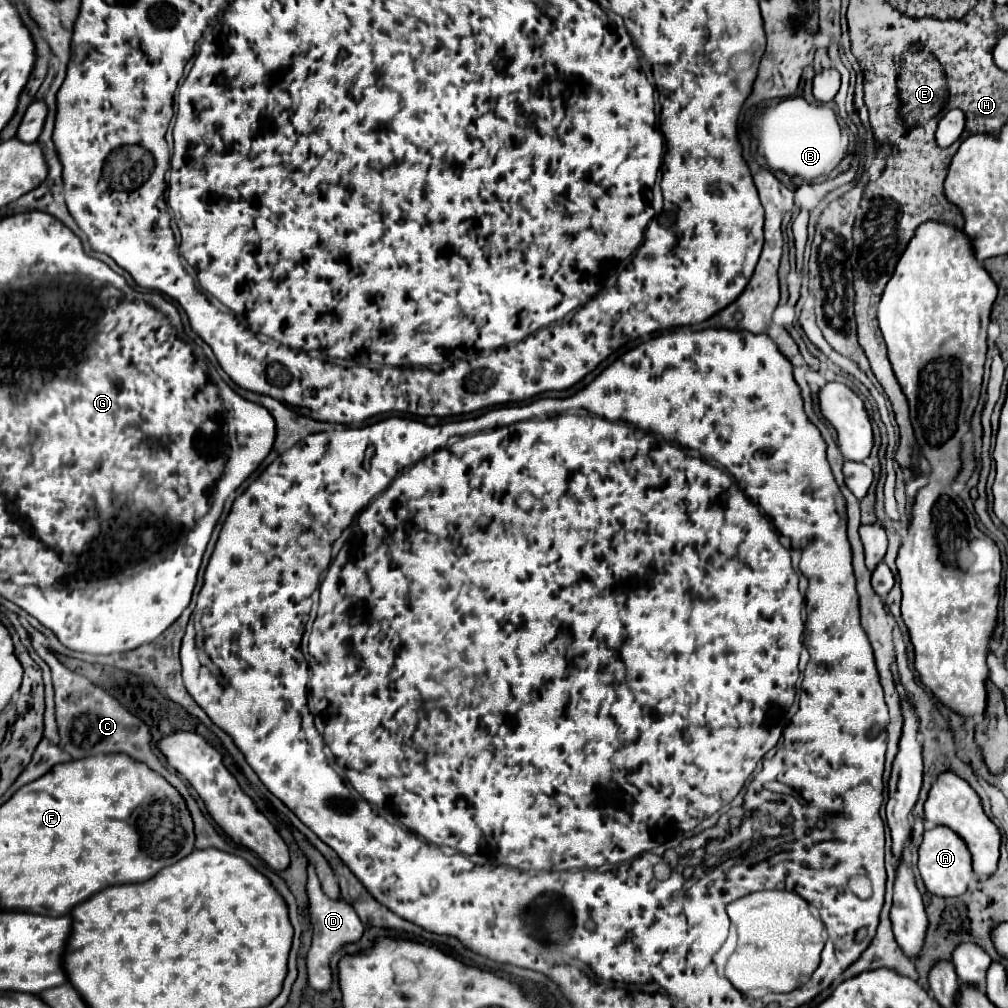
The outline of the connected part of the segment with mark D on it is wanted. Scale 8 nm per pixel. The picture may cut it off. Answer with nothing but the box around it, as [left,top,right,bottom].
[307,867,363,991]

